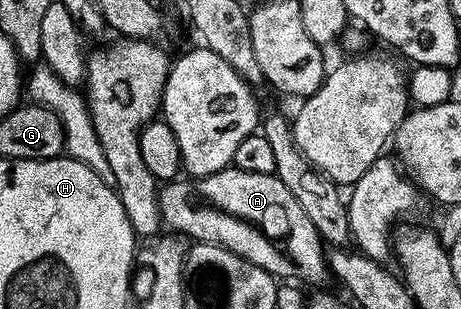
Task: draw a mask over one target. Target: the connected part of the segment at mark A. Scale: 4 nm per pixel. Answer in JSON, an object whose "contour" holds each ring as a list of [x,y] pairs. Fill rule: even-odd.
{"contour":[[[234,166],[222,168],[217,174],[209,174],[208,176],[201,176],[198,178],[176,178],[170,182],[164,183],[159,190],[159,218],[164,225],[167,224],[172,233],[182,234],[184,237],[190,238],[192,241],[200,244],[216,244],[222,248],[228,248],[233,254],[237,254],[241,258],[245,258],[249,263],[256,264],[258,268],[265,269],[266,272],[271,273],[276,278],[282,276],[296,276],[304,285],[315,284],[311,286],[323,286],[326,280],[329,280],[329,256],[325,249],[325,241],[320,236],[319,231],[313,226],[313,222],[309,222],[309,214],[305,214],[305,210],[301,210],[301,206],[297,202],[297,198],[293,198],[293,194],[288,188],[282,184],[279,177],[269,174],[253,174],[246,172]]]}

